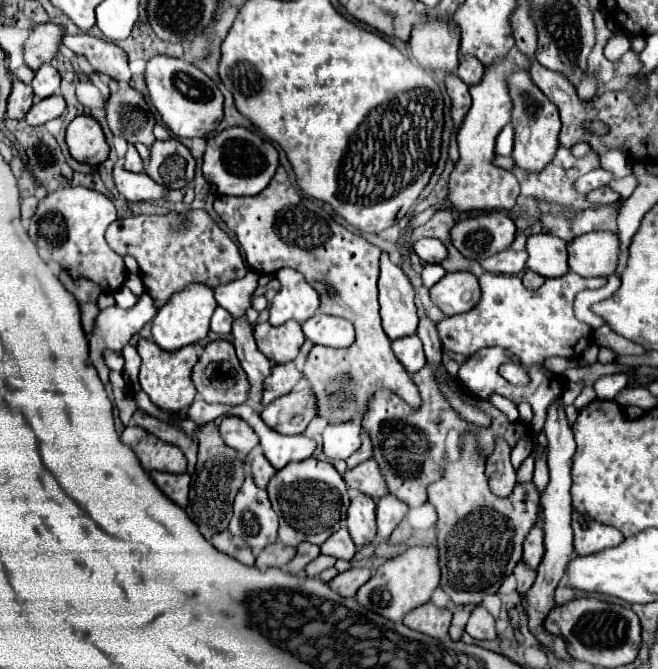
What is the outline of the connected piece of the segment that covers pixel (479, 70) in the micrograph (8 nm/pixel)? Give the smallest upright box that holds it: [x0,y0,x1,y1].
[458,57,484,85]

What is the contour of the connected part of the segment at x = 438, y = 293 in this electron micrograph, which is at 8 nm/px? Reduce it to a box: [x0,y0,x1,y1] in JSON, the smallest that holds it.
[430,271,480,315]

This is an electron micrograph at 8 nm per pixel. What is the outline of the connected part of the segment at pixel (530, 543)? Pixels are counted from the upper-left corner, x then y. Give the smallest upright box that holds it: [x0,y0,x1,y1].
[524,521,544,569]

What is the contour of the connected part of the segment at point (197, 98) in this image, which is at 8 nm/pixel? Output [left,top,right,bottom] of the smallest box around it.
[146,55,224,139]

